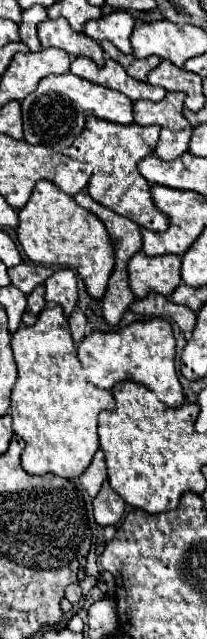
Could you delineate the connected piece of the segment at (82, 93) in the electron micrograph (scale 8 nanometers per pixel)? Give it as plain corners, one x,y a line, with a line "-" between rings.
70,72
62,76
46,76
38,84
38,88
22,100
24,140
30,144
48,146
56,152
64,152
82,132
86,116
100,116
102,120
110,120
116,124
132,124
132,100
120,92
102,88

